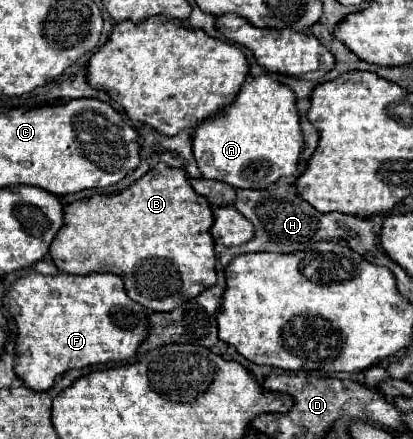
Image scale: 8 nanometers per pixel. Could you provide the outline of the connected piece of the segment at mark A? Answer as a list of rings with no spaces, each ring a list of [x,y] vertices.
[[[256,77],[242,85],[238,99],[222,113],[204,119],[192,137],[192,149],[200,173],[206,179],[224,181],[240,189],[266,189],[282,177],[290,177],[298,171],[298,159],[304,151],[304,135],[300,129],[300,115],[296,109],[296,95],[288,85],[274,81],[272,77]]]

